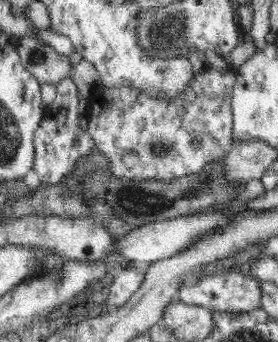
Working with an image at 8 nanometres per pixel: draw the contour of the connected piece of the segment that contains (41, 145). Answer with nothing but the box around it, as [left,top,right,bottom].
[33,75,94,185]

